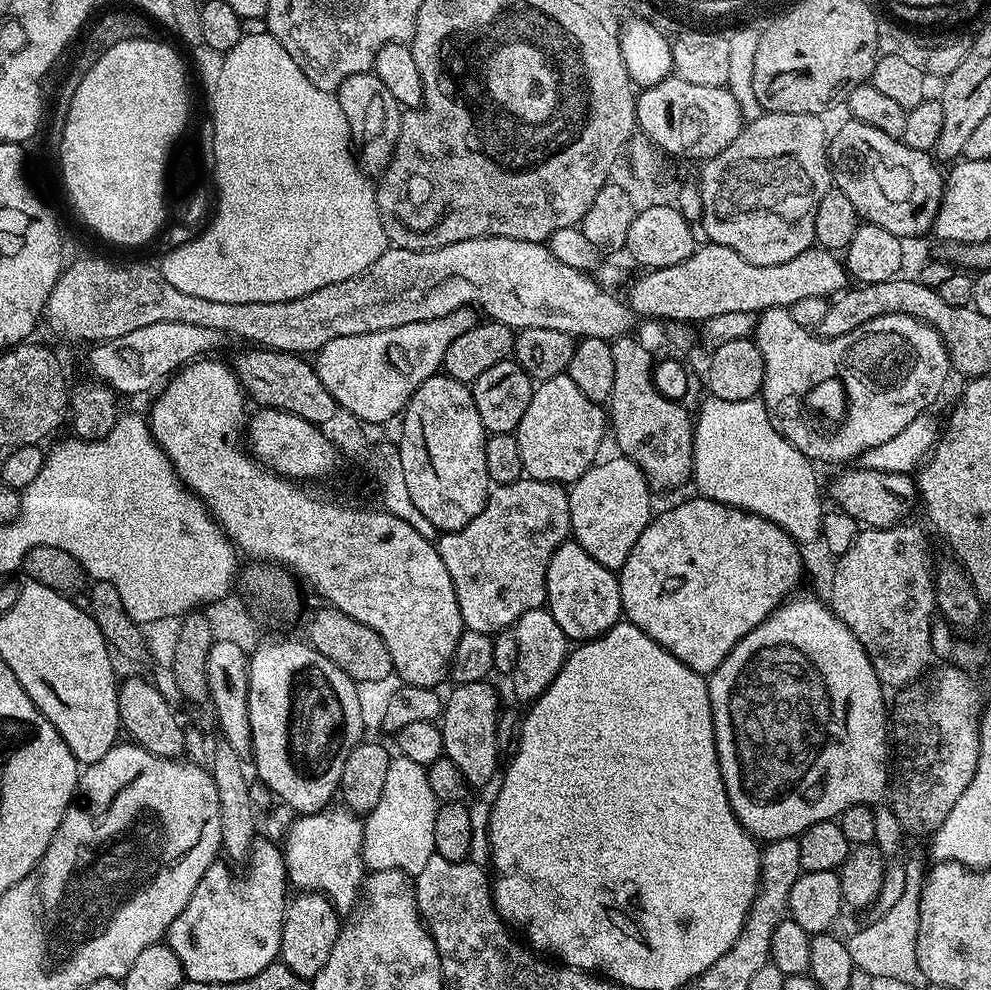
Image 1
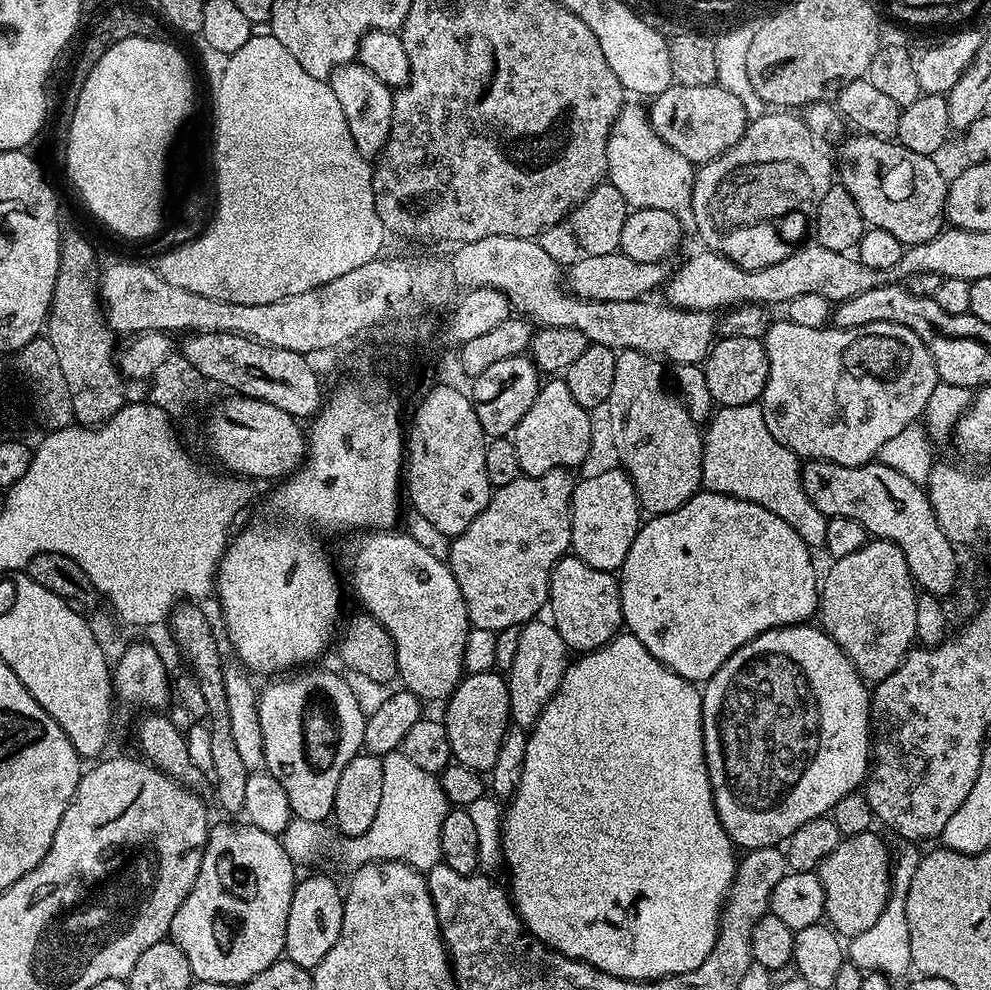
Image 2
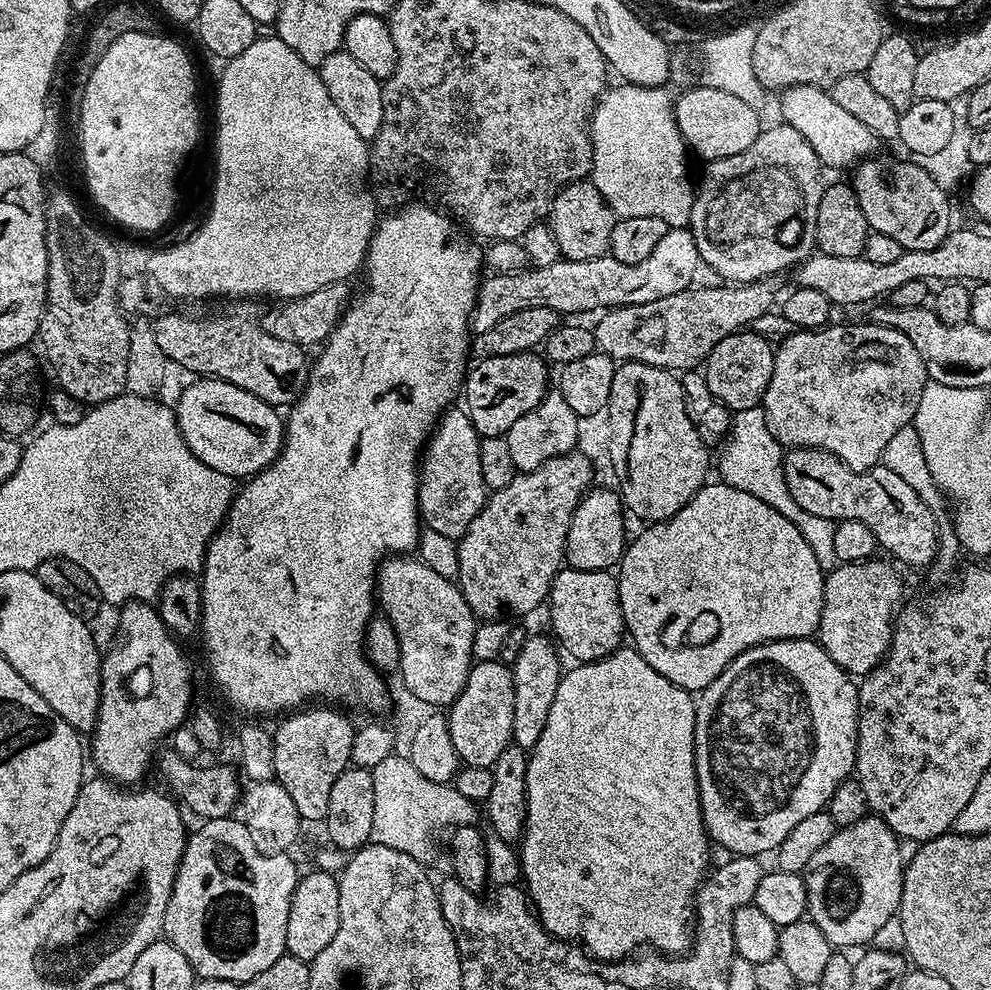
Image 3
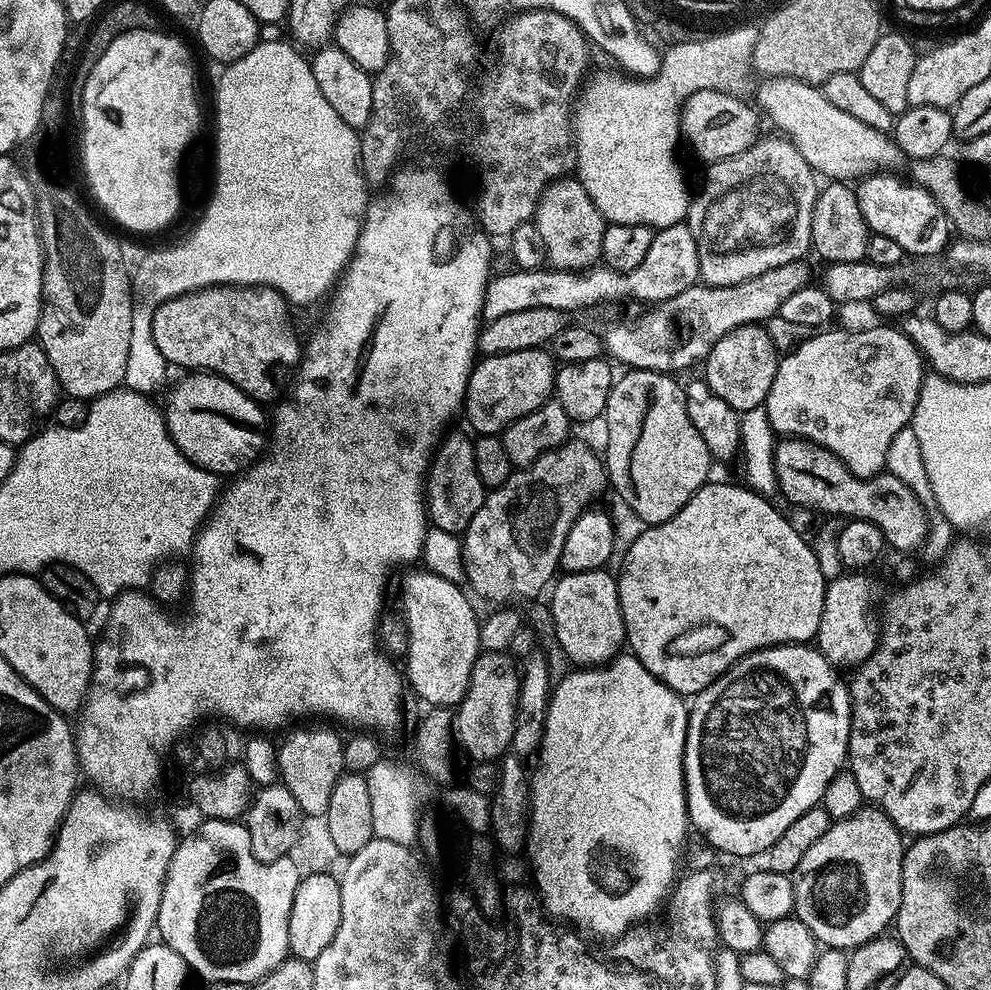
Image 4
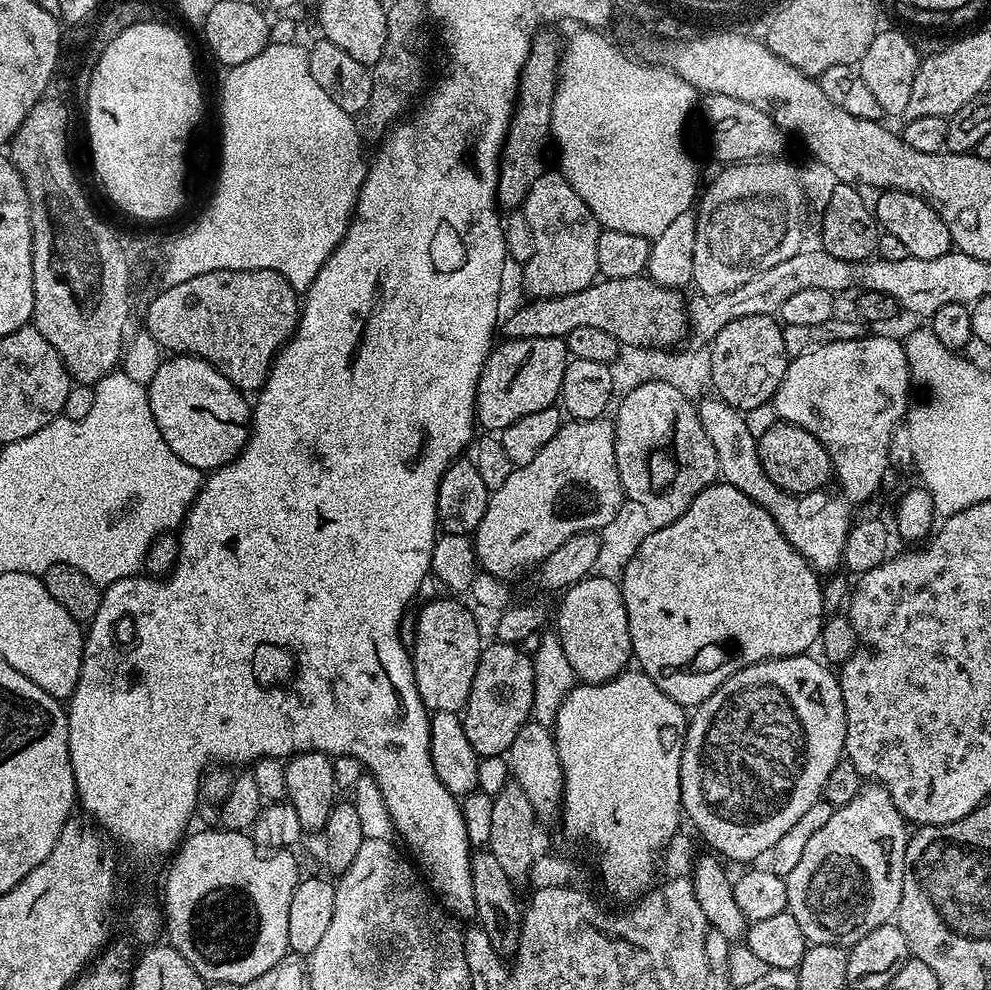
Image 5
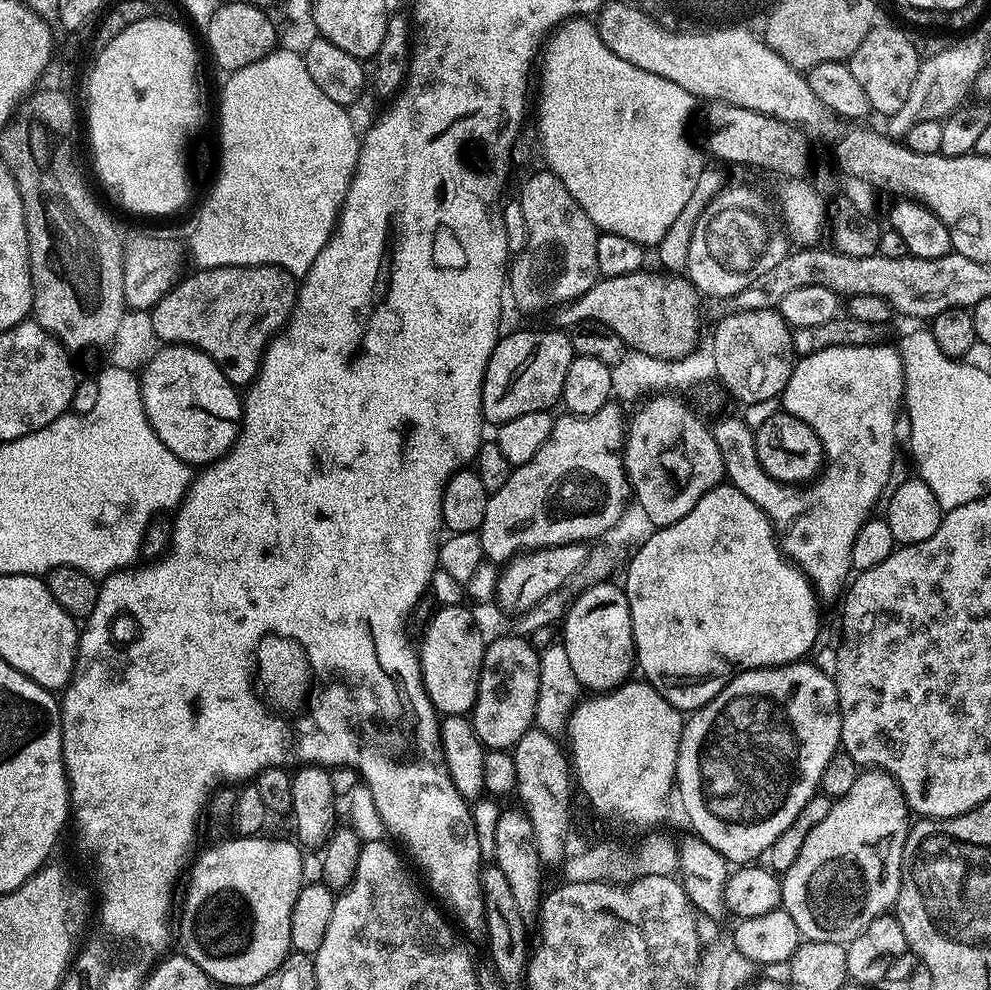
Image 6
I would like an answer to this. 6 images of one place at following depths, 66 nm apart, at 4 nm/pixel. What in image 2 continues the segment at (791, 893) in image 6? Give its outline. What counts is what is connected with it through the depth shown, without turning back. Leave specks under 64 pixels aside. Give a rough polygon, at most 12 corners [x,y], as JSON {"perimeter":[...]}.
{"perimeter":[[875,831],[820,863],[824,915],[841,937],[869,930],[893,865]]}

